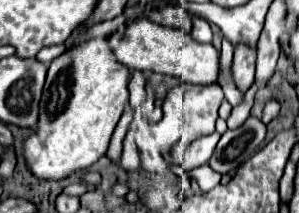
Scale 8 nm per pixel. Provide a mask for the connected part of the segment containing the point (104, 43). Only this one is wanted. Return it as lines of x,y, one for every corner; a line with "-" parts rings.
118,30
95,36
52,60
42,90
42,106
38,106
38,124
32,130
34,134
24,140
22,150
32,176
64,180
90,168
106,154
110,136
128,102
128,80
132,72
128,66
116,62
108,40
102,38
117,33

